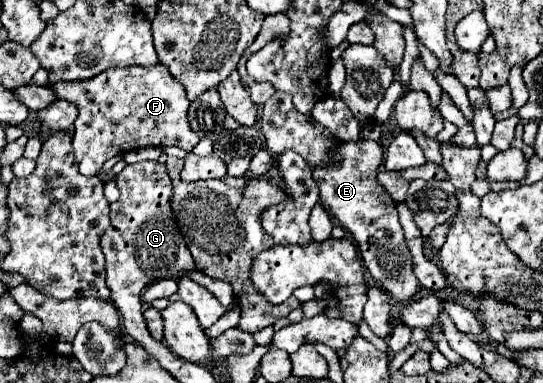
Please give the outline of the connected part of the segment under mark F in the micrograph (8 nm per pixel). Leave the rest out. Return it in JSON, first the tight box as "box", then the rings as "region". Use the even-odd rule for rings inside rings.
{"box":[50,64,200,176],"region":[[[162,64],[150,68],[110,68],[92,80],[60,82],[50,84],[50,88],[56,92],[56,98],[68,100],[78,108],[72,148],[84,176],[100,174],[102,164],[122,152],[146,146],[178,146],[190,152],[200,140],[188,124],[186,112],[190,102],[186,98],[186,90],[172,80],[168,68]]]}

